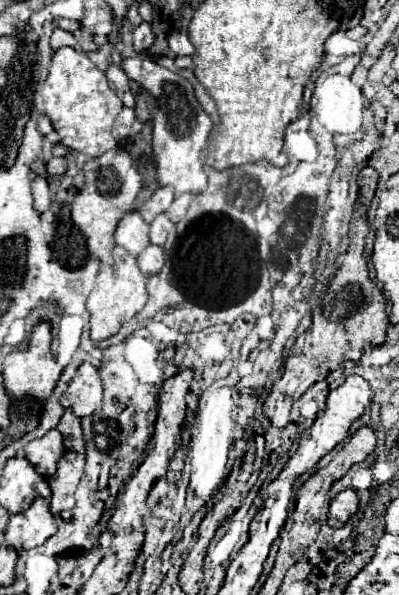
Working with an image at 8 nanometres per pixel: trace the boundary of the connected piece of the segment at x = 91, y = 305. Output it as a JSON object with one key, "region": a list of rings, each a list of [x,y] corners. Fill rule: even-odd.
{"region":[[[134,258],[118,260],[114,266],[106,266],[100,270],[94,290],[88,298],[88,312],[90,312],[90,336],[92,340],[106,340],[114,336],[134,314],[138,314],[148,300],[146,294],[146,276],[138,270]]]}

